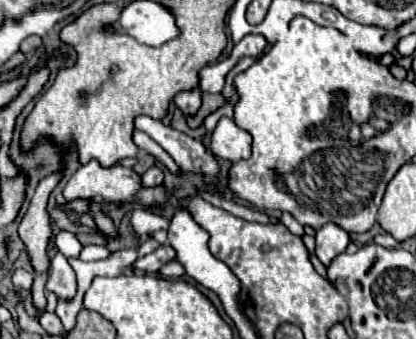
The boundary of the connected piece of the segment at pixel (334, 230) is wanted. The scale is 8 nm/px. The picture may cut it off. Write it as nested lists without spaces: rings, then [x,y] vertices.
[[[326,224],[316,232],[316,256],[324,266],[330,266],[332,258],[342,254],[348,246],[350,238],[348,234],[336,226],[336,224]]]

